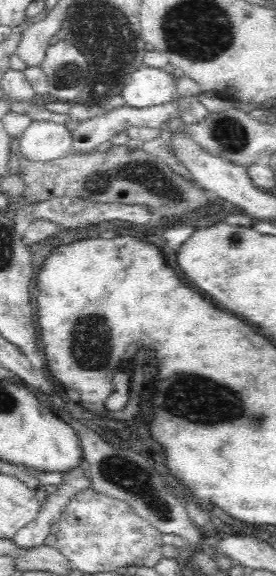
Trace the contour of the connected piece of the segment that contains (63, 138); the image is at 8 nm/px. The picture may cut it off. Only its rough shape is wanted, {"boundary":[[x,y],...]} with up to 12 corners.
{"boundary":[[31,121],[18,154],[49,162],[71,150],[71,130]]}

